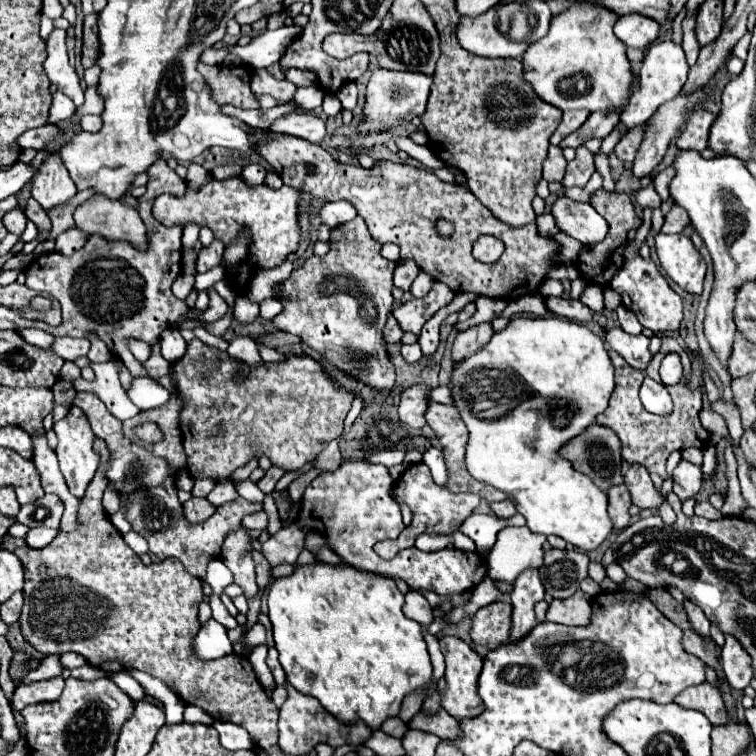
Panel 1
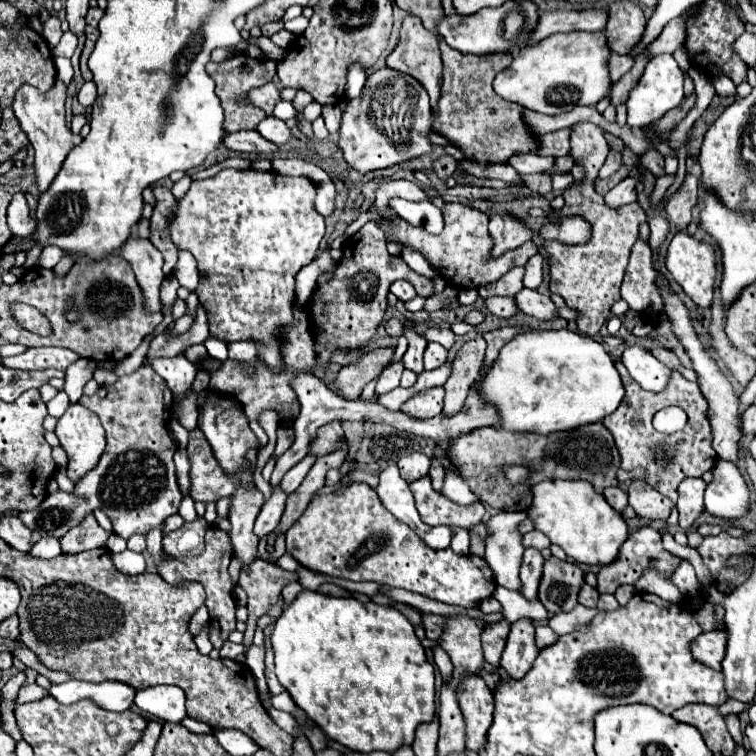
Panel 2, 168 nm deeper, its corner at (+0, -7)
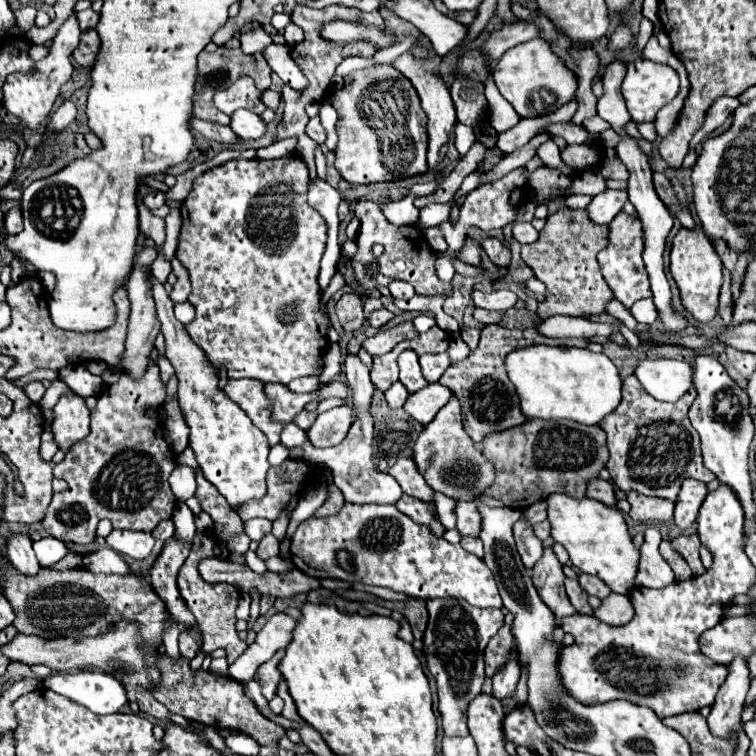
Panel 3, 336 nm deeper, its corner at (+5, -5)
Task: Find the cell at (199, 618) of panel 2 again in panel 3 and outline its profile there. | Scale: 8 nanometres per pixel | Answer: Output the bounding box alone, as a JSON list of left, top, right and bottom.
[180,629,200,659]

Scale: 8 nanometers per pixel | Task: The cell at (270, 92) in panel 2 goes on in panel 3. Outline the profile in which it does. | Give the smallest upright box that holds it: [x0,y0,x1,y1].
[214,77,266,115]

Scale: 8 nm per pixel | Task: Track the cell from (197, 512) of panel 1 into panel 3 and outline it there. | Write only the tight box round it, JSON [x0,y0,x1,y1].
[150,539,198,629]

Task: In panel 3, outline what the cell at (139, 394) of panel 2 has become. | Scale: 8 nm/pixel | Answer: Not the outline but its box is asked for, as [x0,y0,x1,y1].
[42,361,176,543]

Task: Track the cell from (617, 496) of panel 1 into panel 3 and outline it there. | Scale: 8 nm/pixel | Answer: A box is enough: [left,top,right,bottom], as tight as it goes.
[586,479,616,505]

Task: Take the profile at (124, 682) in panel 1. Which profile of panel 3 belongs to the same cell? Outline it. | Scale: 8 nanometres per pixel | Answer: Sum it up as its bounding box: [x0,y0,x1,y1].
[42,671,128,715]

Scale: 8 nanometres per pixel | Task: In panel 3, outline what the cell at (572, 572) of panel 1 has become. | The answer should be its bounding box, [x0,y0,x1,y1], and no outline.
[532,547,576,619]

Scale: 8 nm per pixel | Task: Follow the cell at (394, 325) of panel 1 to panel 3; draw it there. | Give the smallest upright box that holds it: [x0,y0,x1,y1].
[368,307,394,329]

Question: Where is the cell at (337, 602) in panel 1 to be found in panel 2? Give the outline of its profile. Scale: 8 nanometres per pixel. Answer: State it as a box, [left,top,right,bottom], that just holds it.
[271,589,435,753]

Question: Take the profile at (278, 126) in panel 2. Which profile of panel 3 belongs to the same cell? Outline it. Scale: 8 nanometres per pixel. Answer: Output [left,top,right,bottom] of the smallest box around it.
[230,109,266,139]

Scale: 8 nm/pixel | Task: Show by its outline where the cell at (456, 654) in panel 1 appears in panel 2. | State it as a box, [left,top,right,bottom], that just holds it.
[457,675,493,751]

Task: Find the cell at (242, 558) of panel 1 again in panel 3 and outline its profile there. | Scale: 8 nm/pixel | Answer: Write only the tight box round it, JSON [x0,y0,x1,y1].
[148,273,270,509]

